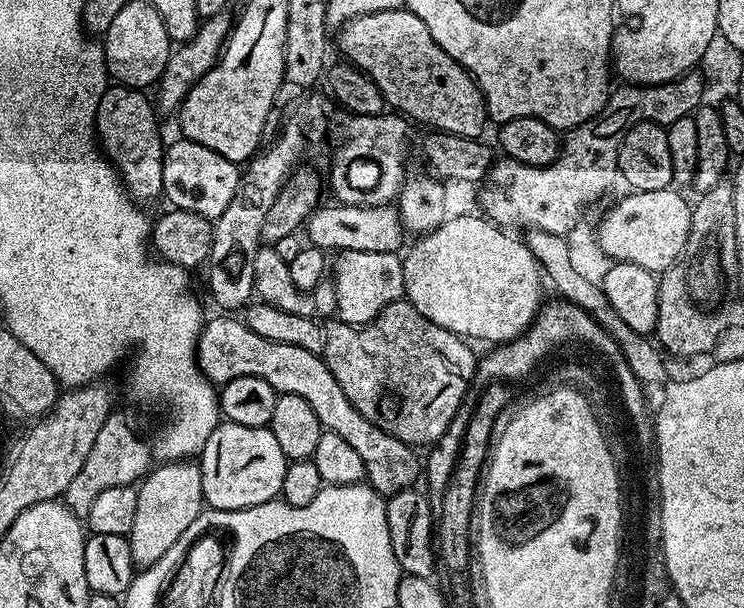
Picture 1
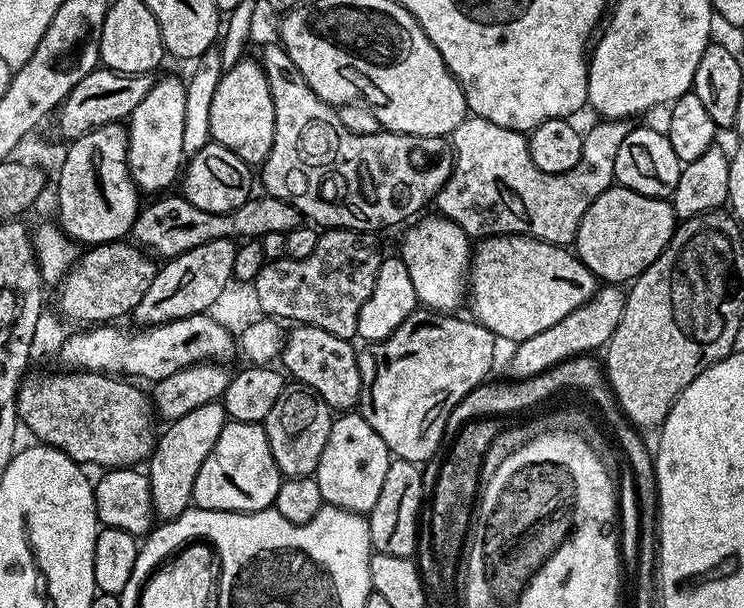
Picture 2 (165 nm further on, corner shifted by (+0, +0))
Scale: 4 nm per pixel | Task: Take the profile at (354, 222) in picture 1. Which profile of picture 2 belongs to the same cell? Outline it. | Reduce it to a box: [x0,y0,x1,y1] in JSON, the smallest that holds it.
[130,194,302,258]

